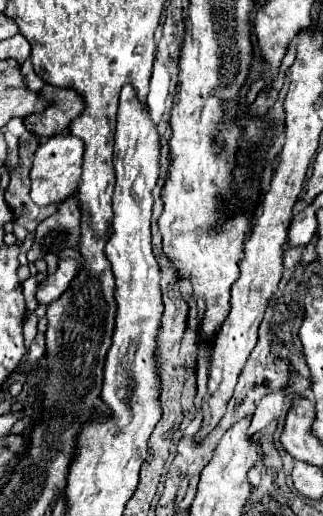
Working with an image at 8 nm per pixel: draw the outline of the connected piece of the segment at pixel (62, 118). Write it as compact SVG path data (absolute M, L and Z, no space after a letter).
M44 85L40 89L40 97L44 97L50 105L36 115L24 117L24 125L36 137L48 139L60 135L68 129L70 121L78 117L84 109L84 101L72 89L60 89L52 85Z

